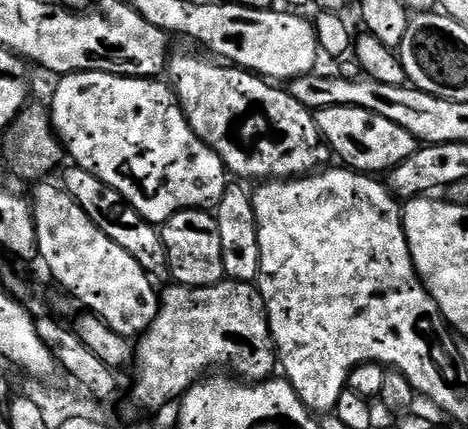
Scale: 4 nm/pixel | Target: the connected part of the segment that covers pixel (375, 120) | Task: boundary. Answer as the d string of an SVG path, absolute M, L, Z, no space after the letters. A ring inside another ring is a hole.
M335 106L322 108L314 114L316 126L320 129L321 139L329 151L341 158L347 169L369 176L380 176L391 172L398 164L402 164L418 149L418 143L406 128L398 128L394 120L386 120L386 116L378 116L366 108L357 106Z

